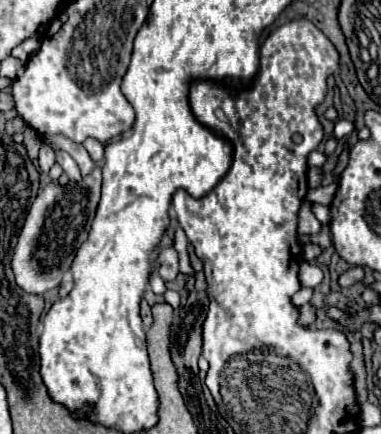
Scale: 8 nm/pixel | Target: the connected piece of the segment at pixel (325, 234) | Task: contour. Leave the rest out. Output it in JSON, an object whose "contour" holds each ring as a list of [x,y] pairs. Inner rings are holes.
{"contour":[[[323,225],[319,235],[302,235],[299,239],[301,243],[311,241],[311,243],[317,243],[317,245],[321,245],[323,249],[327,249],[327,247],[331,245],[331,233],[329,233],[329,226]]]}

